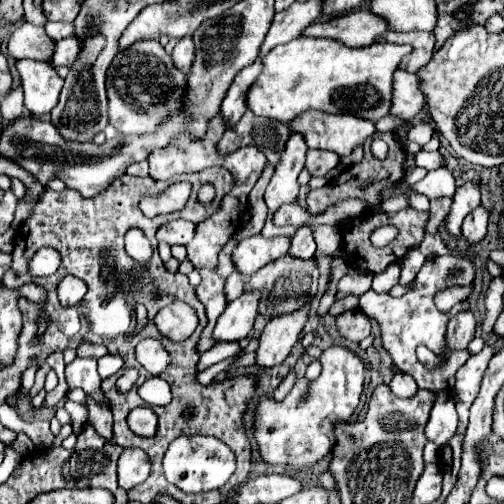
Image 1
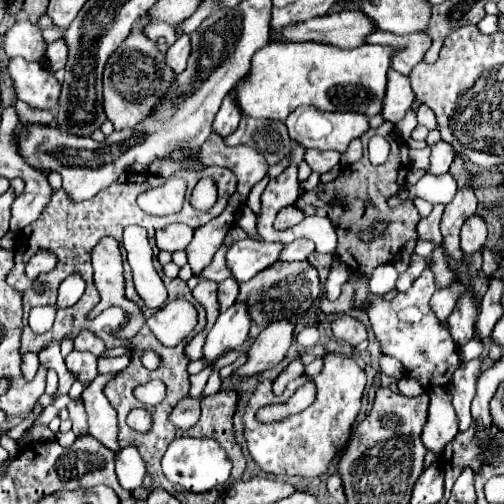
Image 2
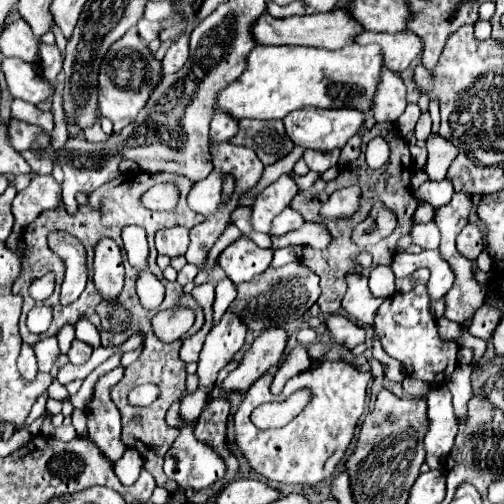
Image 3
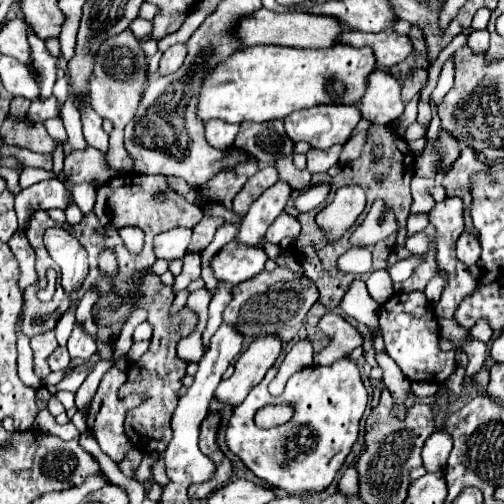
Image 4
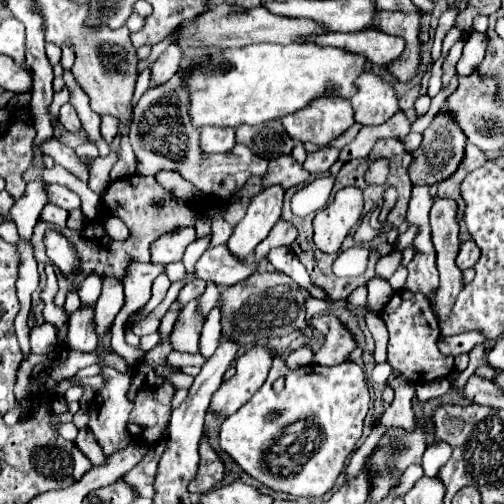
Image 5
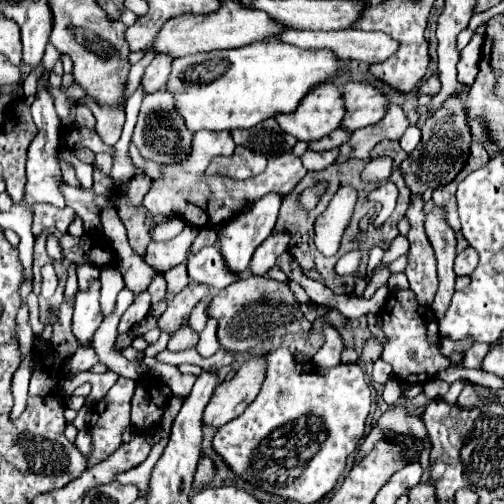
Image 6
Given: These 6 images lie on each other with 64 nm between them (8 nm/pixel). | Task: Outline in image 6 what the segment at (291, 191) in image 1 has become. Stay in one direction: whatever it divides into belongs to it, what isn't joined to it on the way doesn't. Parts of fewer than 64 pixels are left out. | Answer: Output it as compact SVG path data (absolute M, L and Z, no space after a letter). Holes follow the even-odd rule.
M268 194L222 228L222 232L218 236L218 248L220 248L220 254L224 256L224 264L228 264L230 272L236 272L238 276L244 274L254 250L272 234L272 228L278 218L278 210L280 210L280 196Z

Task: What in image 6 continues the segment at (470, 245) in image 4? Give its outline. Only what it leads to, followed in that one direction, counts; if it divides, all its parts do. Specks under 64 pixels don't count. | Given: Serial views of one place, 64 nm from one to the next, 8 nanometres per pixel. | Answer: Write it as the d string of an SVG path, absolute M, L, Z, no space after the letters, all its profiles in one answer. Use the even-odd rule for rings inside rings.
M468 246L466 250L462 250L456 256L454 272L456 272L456 276L470 276L476 270L476 264L478 264L478 254Z

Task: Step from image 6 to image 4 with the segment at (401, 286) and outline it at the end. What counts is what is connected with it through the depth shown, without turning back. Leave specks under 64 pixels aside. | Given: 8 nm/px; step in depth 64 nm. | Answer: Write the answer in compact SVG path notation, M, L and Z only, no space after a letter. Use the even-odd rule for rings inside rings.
M414 256L414 258L404 258L404 260L400 260L398 264L394 264L394 266L390 268L390 278L392 278L392 282L394 282L394 284L404 282L404 280L410 276L410 272L416 268L418 260L422 260L422 258L420 258L420 256Z

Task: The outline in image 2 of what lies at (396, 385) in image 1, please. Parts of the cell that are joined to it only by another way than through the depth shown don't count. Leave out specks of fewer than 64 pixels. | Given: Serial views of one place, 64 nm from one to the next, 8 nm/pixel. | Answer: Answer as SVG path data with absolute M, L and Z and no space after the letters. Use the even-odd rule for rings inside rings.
M404 376L402 380L398 380L398 390L404 394L404 396L420 396L426 392L424 386L420 386L414 378L410 376Z

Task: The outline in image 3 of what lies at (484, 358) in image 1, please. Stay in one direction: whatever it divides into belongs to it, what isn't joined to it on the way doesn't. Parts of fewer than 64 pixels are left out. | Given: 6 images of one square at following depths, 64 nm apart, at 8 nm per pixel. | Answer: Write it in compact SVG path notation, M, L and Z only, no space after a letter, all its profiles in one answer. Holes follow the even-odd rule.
M458 366L456 372L452 374L452 380L448 380L448 390L454 396L454 410L458 418L466 416L466 406L468 400L472 398L472 386L470 386L470 374L472 366Z

